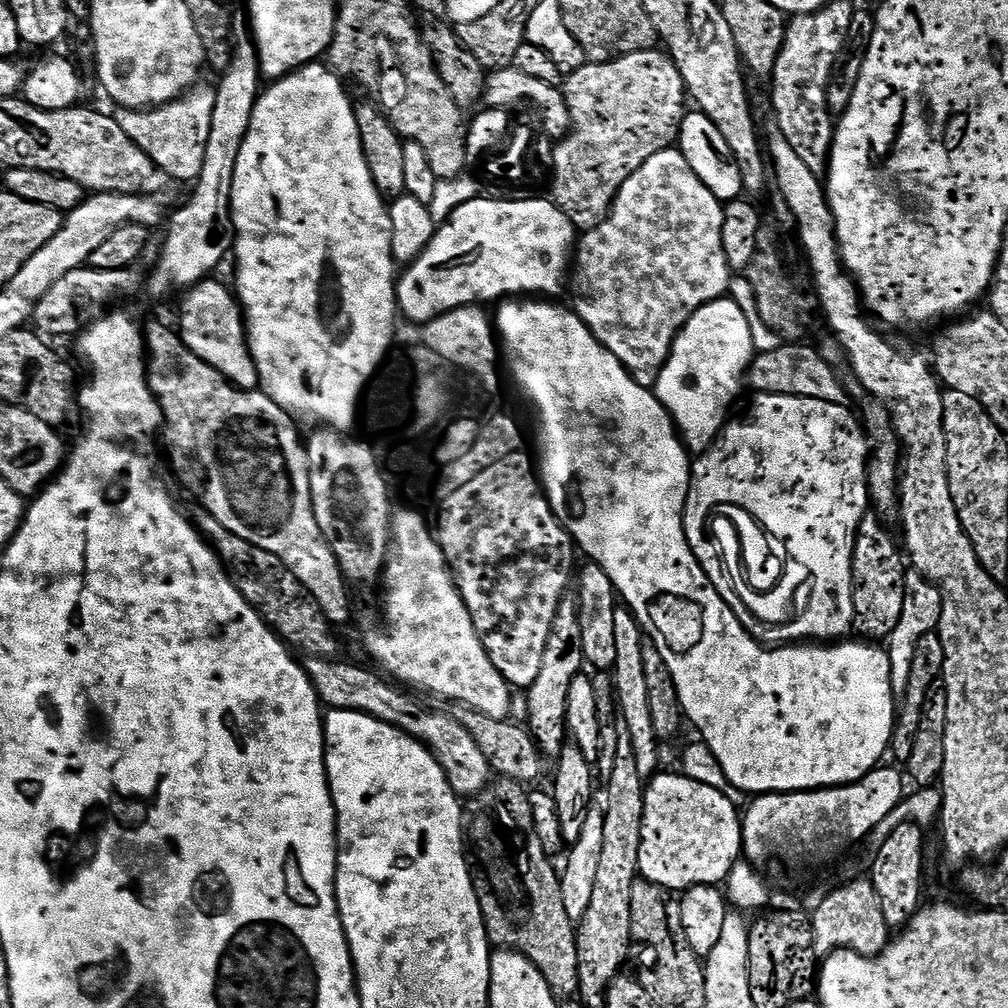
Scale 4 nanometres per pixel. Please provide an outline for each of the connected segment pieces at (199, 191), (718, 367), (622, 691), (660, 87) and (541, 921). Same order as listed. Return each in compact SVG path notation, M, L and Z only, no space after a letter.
M237 31L234 43L231 45L232 58L230 66L219 77L220 84L215 85L216 97L214 98L214 118L210 121L210 139L206 142L206 159L202 164L200 179L195 181L192 197L185 208L180 208L167 221L168 237L164 240L164 249L160 252L160 261L152 272L152 277L147 277L146 288L156 296L168 296L175 288L187 290L202 280L209 279L212 272L224 260L224 255L229 255L234 244L234 236L230 231L230 213L232 210L232 191L234 190L234 166L238 166L238 153L242 151L242 142L250 130L250 118L254 114L254 106L262 91L262 77L260 75L260 59L256 53L256 42L247 31Z
M731 298L702 306L676 335L664 365L654 377L654 396L677 429L700 436L720 416L720 411L740 392L754 355L750 316Z
M624 606L617 607L614 614L614 647L616 658L614 658L614 666L610 670L610 675L612 684L616 688L618 716L630 730L630 742L634 742L634 759L635 765L638 766L638 774L645 778L651 778L661 767L660 747L662 747L662 741L656 735L654 722L650 715L650 698L647 692L644 668L646 637L635 616Z
M649 50L619 56L617 60L601 64L584 64L567 76L562 91L572 126L568 135L552 150L550 196L577 230L597 228L608 217L608 211L612 209L626 178L630 178L638 166L654 158L654 154L673 147L679 141L680 127L686 115L686 89L682 74L667 51Z
M496 778L463 805L464 847L468 869L472 872L472 885L476 891L478 906L482 906L482 918L484 925L488 927L489 941L497 949L509 948L512 952L521 952L524 960L534 962L556 997L575 997L580 990L576 928L562 902L557 865L556 868L552 865L555 863L542 850L542 842L538 842L538 830L534 830L534 814L528 794L529 789L518 781Z

